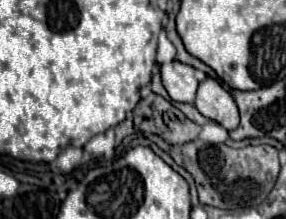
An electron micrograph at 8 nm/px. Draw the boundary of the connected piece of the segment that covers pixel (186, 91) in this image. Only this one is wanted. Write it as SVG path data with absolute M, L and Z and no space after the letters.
M179 61L161 65L161 79L173 101L195 103L195 93L197 93L199 81L197 81L195 69L191 65L185 65Z

